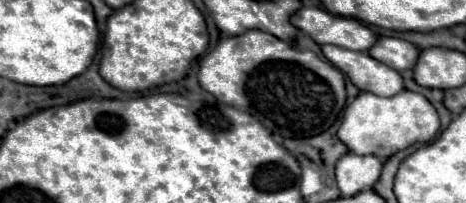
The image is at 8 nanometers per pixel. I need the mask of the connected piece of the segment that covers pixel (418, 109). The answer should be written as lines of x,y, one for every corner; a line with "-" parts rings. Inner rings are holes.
403,89
393,97
379,97
375,93
359,93
357,99
345,107
341,127
337,131
339,139
349,147
351,153
377,155
379,159
389,159
397,151
403,151
415,143
429,143
439,131
439,115
435,107
419,93

